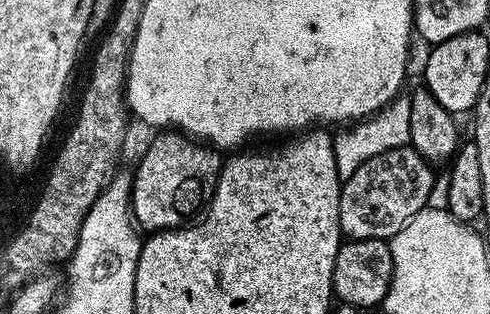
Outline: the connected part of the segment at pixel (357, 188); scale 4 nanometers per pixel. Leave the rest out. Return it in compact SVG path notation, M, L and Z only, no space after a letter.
M412 145L393 148L364 161L349 180L342 182L339 225L346 240L393 239L419 212L426 210L433 191L434 168Z

